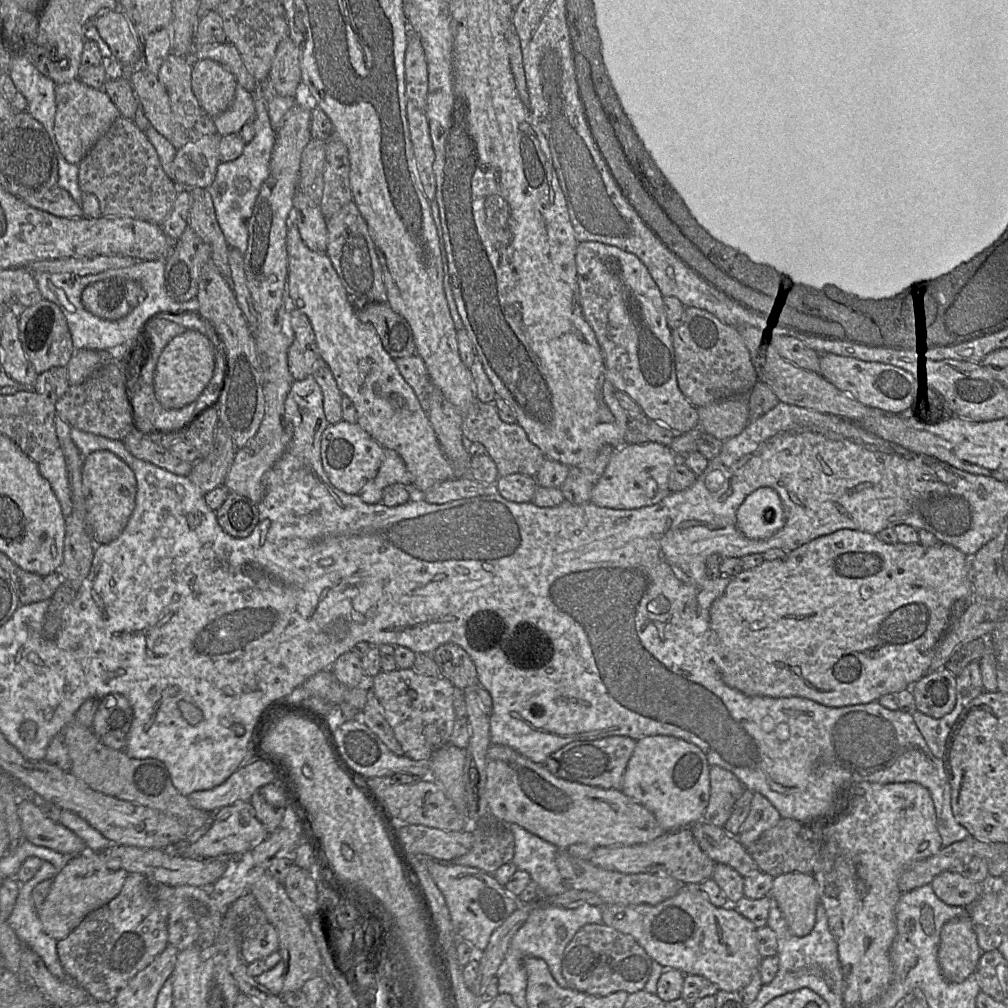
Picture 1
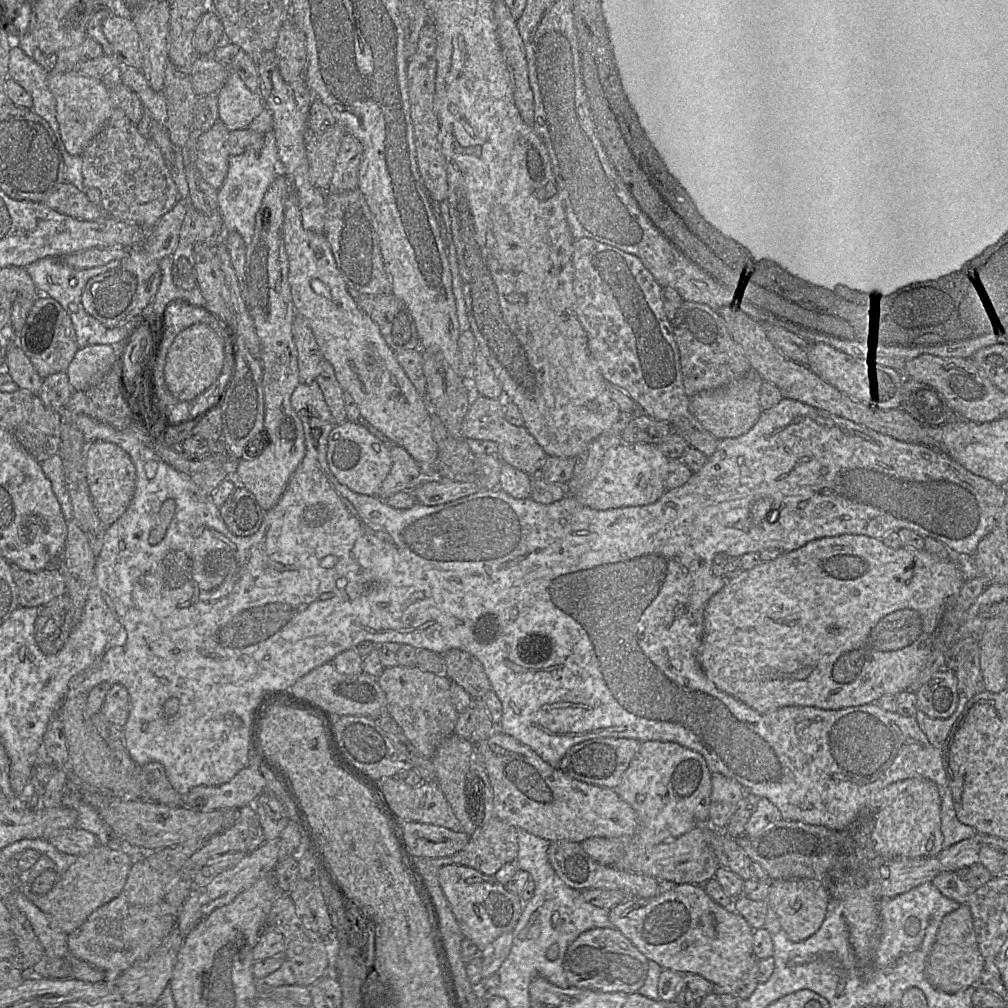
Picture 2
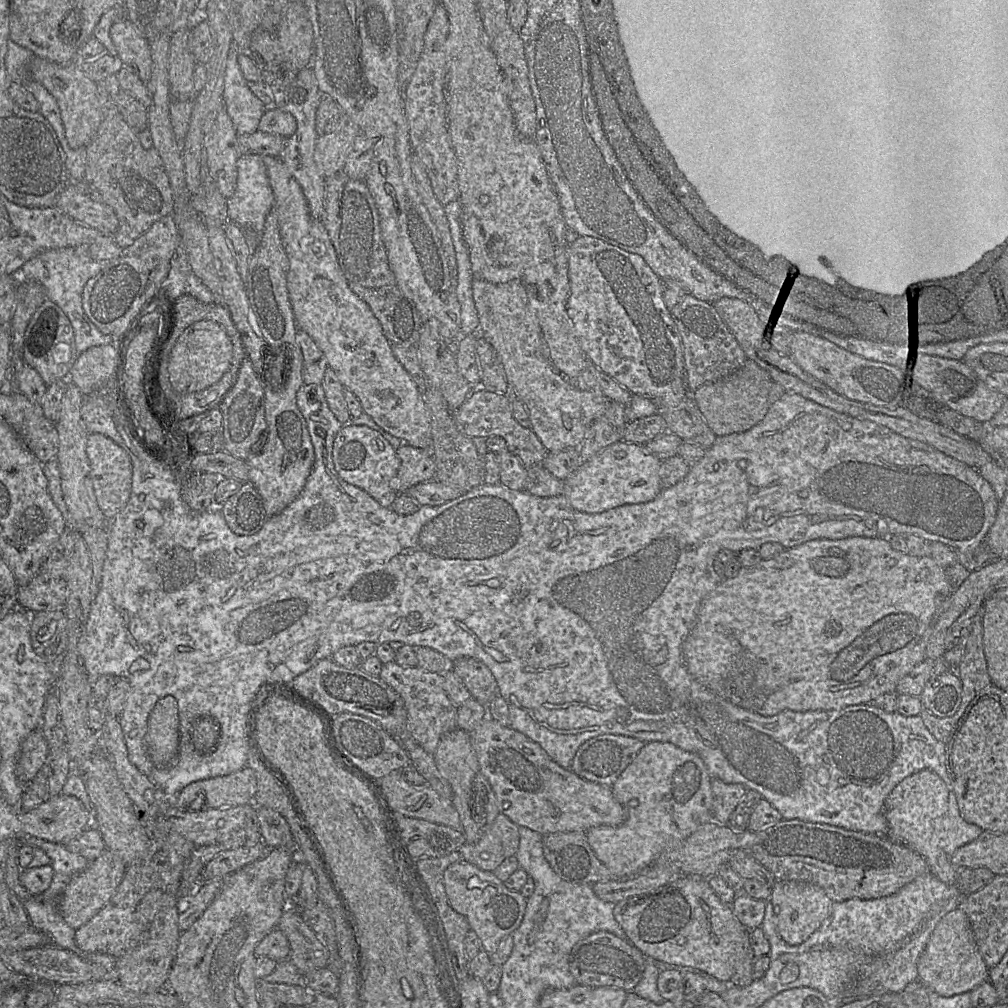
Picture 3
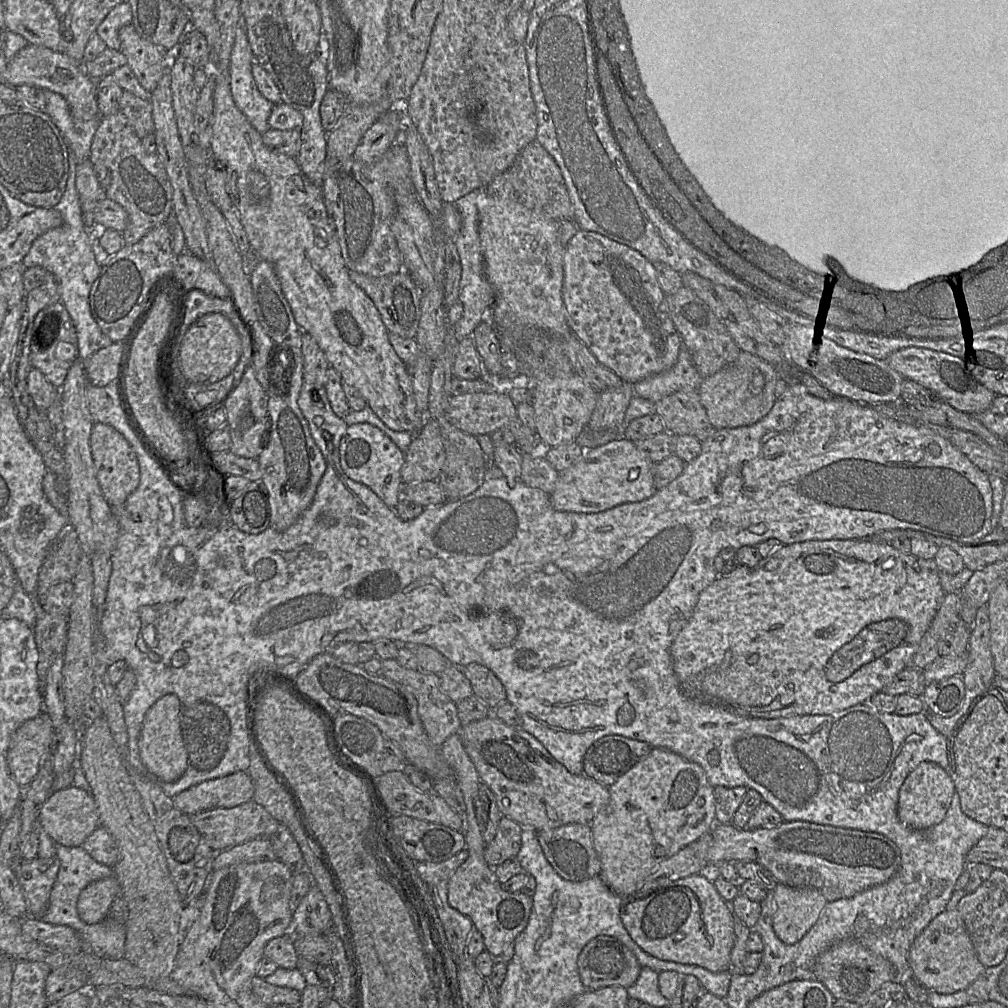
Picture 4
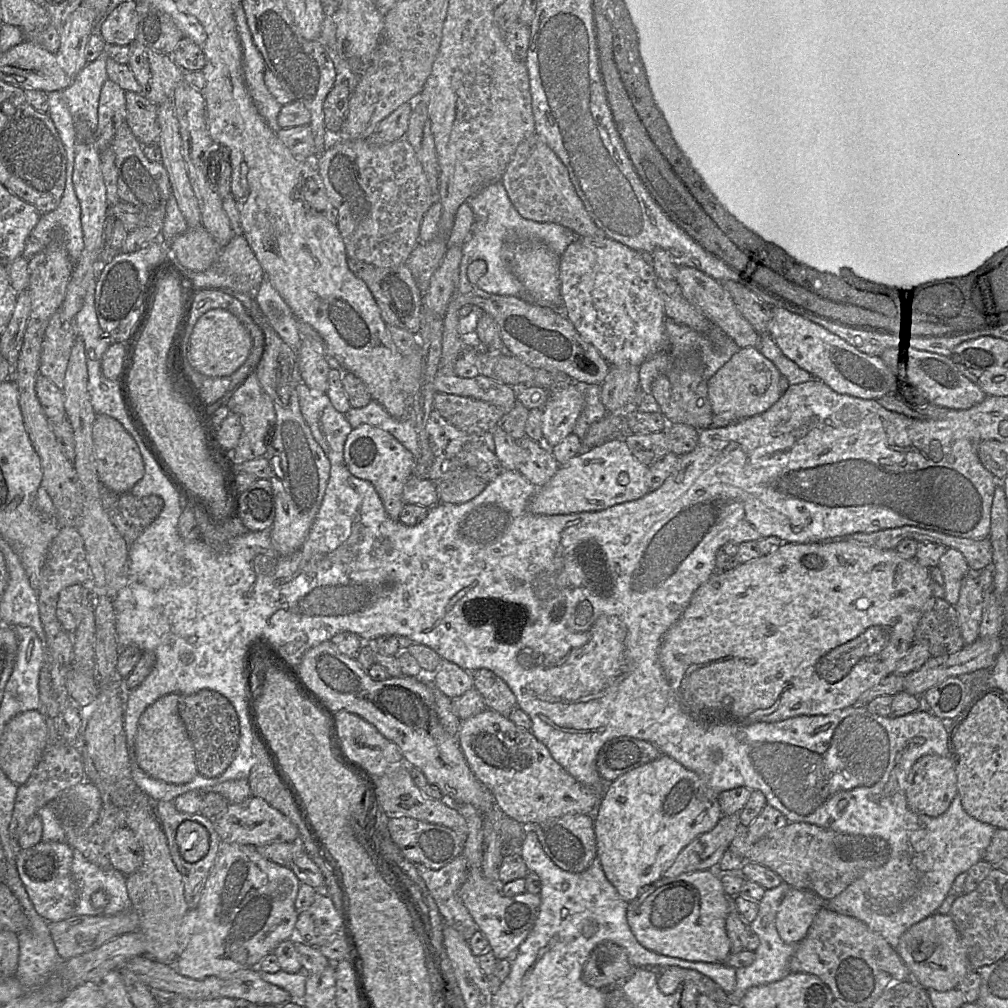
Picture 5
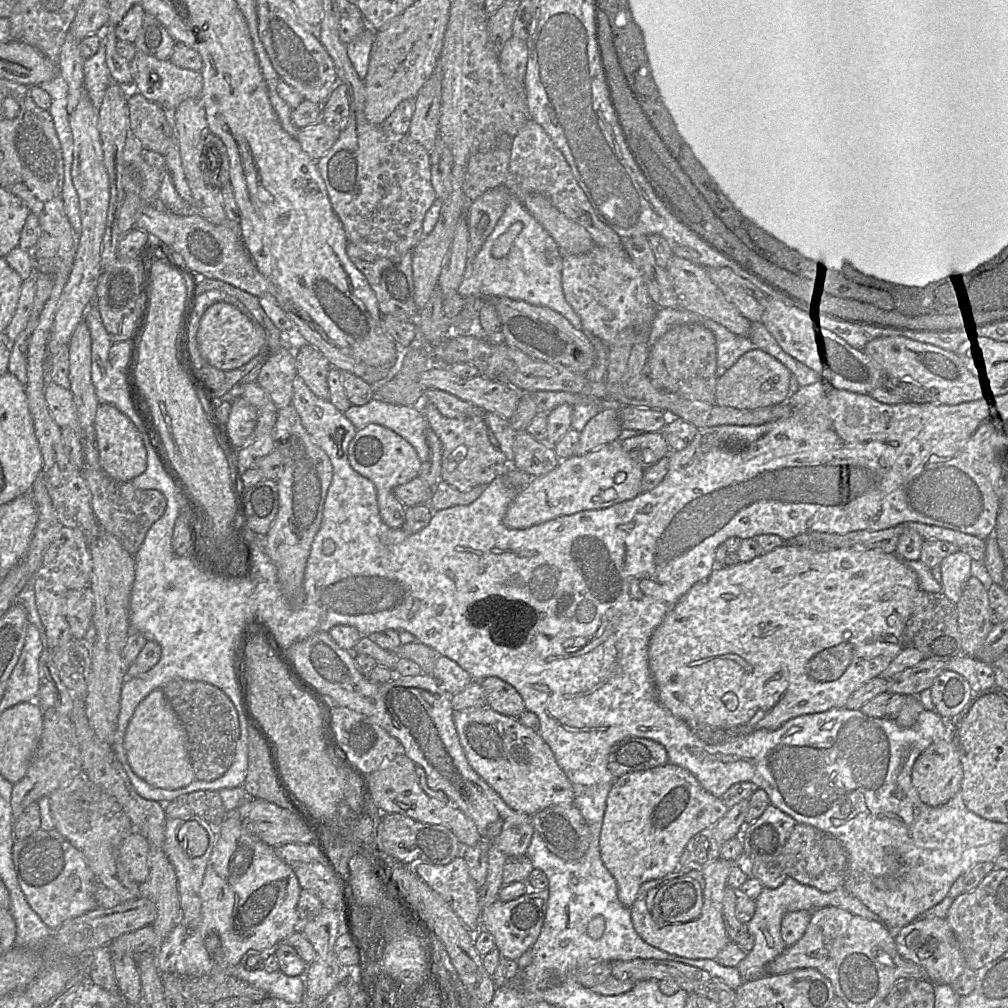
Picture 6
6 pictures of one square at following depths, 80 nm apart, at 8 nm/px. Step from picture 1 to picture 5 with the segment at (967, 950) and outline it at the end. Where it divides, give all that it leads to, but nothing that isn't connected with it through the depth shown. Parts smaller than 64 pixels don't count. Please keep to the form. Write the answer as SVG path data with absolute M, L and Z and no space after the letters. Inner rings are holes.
M934 913L912 925L900 937L896 950L913 979L925 989L948 991L958 987L971 972L967 949L949 914Z

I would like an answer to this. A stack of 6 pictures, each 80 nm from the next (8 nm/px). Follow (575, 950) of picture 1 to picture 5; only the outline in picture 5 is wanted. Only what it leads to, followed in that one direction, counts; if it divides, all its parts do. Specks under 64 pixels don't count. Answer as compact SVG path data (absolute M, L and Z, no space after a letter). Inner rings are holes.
M603 941L592 950L587 958L582 970L582 980L593 988L612 989L627 980L636 968L640 967L630 964L624 948L611 941Z

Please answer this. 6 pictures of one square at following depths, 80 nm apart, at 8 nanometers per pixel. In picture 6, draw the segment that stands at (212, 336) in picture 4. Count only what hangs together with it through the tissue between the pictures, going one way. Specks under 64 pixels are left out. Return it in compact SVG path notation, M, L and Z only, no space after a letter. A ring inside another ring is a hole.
M217 302L204 312L196 337L200 354L205 361L224 371L243 366L266 346L266 333L262 326L227 302Z

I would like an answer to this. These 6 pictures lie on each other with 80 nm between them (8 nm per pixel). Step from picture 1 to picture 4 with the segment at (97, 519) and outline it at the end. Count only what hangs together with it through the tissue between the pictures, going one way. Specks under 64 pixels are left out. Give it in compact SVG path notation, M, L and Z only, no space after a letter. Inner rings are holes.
M94 422L90 448L101 491L112 508L120 507L139 485L140 470L136 453L126 438L111 425Z

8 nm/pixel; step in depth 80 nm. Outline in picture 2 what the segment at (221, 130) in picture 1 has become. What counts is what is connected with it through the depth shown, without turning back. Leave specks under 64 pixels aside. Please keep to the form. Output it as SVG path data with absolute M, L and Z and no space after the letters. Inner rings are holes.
M230 71L225 85L218 92L219 120L230 132L243 130L264 109L261 97L252 93L237 73Z

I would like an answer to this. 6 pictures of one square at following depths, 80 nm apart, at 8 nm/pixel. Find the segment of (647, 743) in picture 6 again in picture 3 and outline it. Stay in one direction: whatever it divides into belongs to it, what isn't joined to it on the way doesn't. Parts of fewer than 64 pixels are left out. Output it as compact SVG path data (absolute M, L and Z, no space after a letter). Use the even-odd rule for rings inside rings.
M623 735L591 738L577 750L570 770L587 781L612 787L644 745L637 738Z

